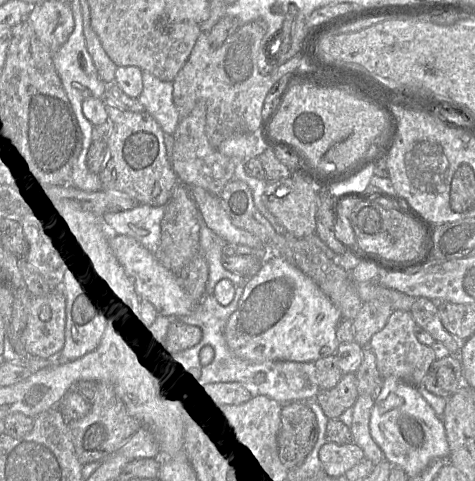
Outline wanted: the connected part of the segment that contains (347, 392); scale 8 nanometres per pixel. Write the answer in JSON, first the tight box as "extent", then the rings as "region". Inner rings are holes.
{"extent":[316,373,358,420],"region":[[[347,373],[333,389],[319,391],[316,400],[329,420],[339,420],[345,411],[353,407],[358,396],[356,375]]]}

